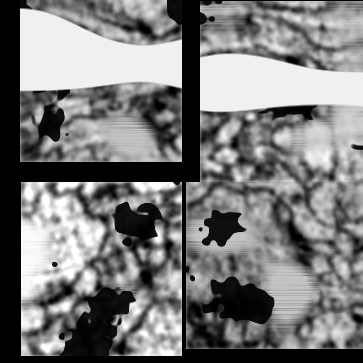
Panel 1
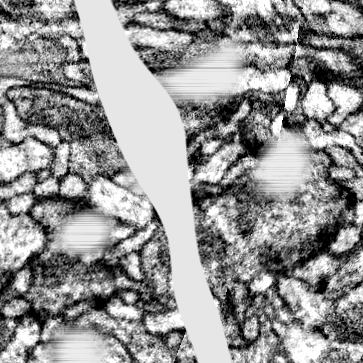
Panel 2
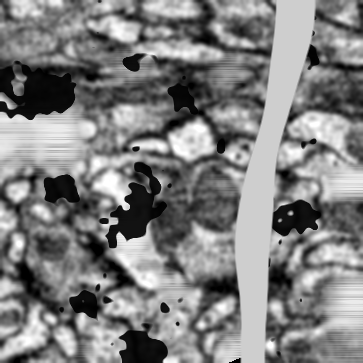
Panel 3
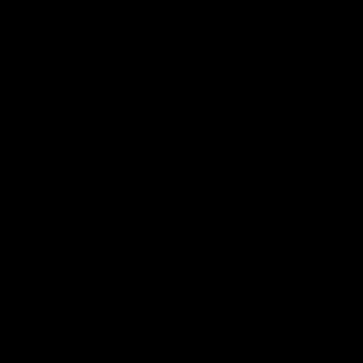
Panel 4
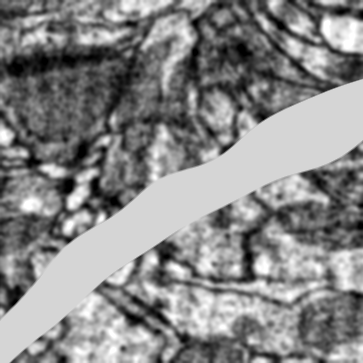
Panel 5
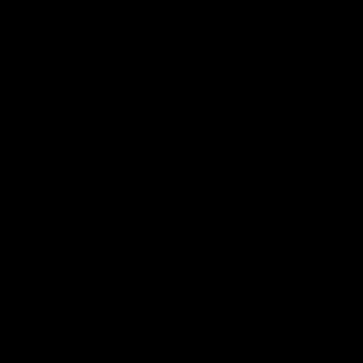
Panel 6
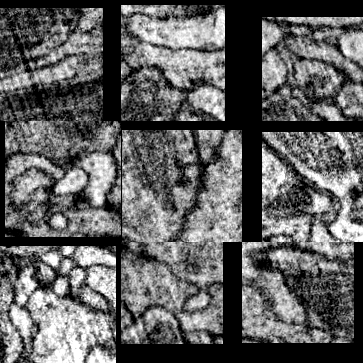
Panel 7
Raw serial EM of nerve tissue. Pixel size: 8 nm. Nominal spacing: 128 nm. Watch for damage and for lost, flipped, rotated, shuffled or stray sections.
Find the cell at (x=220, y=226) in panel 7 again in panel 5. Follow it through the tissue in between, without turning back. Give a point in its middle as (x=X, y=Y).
(x=311, y=236)

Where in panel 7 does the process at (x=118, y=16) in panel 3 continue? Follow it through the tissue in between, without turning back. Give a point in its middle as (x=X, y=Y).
(x=210, y=33)

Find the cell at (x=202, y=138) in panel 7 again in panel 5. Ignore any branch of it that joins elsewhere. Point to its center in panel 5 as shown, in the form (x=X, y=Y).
(x=217, y=114)

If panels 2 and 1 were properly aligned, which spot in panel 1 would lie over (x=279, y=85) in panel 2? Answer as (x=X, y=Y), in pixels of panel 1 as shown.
(x=283, y=53)

